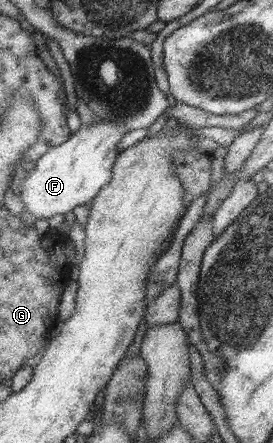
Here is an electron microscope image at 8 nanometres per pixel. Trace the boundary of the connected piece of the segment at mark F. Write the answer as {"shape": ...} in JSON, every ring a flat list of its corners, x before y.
{"shape":[[95,118,93,125,80,125,63,143,49,148,35,160,35,166,21,181,19,198,25,211,37,219,48,219,56,213,65,215,77,205,89,203,109,182,117,157,116,143,125,132,123,125,111,121,103,123]]}

